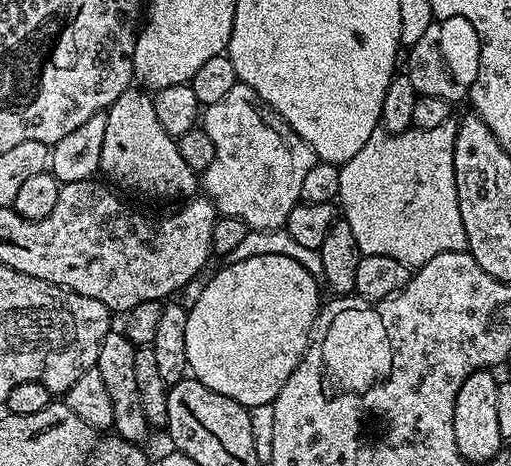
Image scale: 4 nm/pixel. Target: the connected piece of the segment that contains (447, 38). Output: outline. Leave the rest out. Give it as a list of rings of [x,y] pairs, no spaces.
[[[463,16],[435,20],[419,36],[415,45],[408,47],[409,67],[407,73],[411,84],[415,84],[418,95],[443,96],[451,104],[468,99],[471,84],[475,84],[475,76],[479,72],[479,56],[481,41],[471,24],[471,20],[463,20]]]

